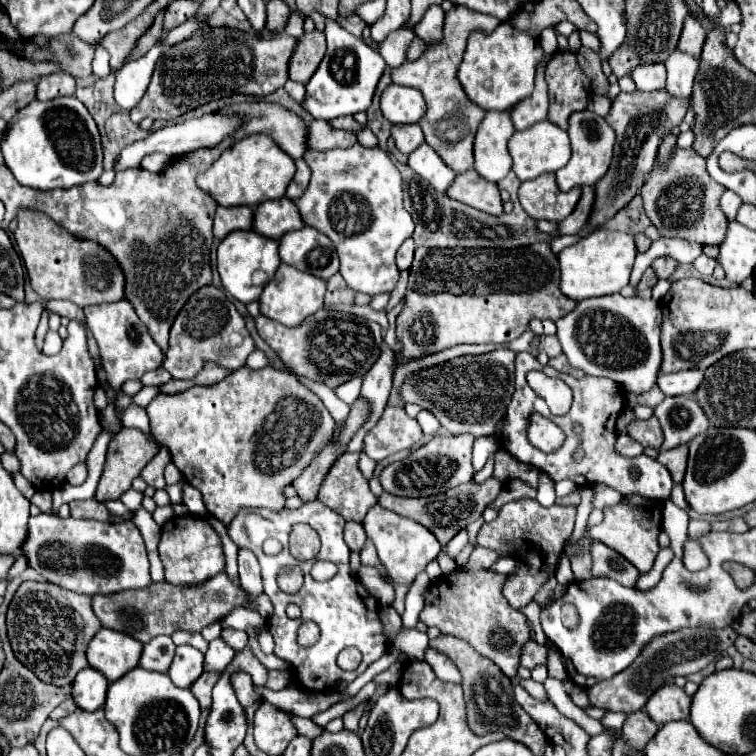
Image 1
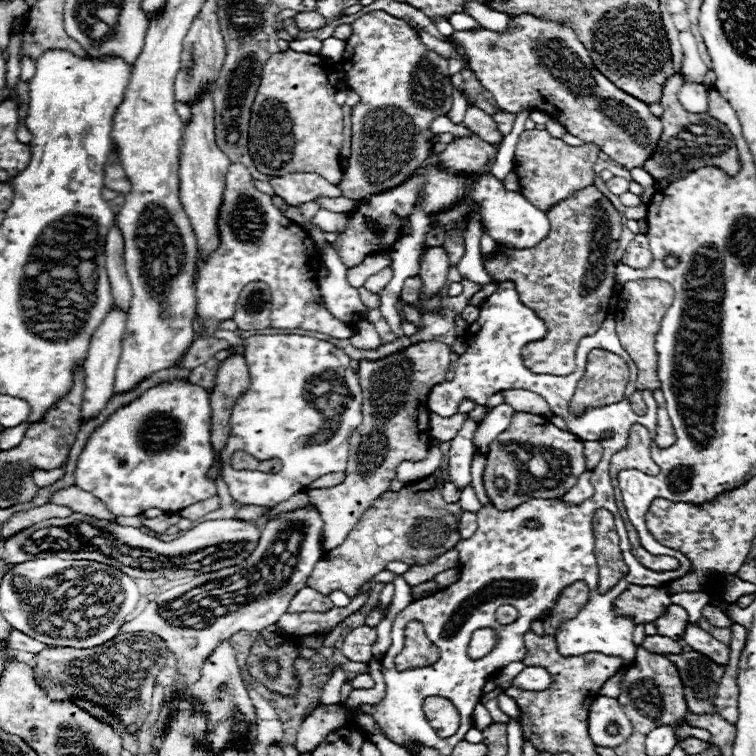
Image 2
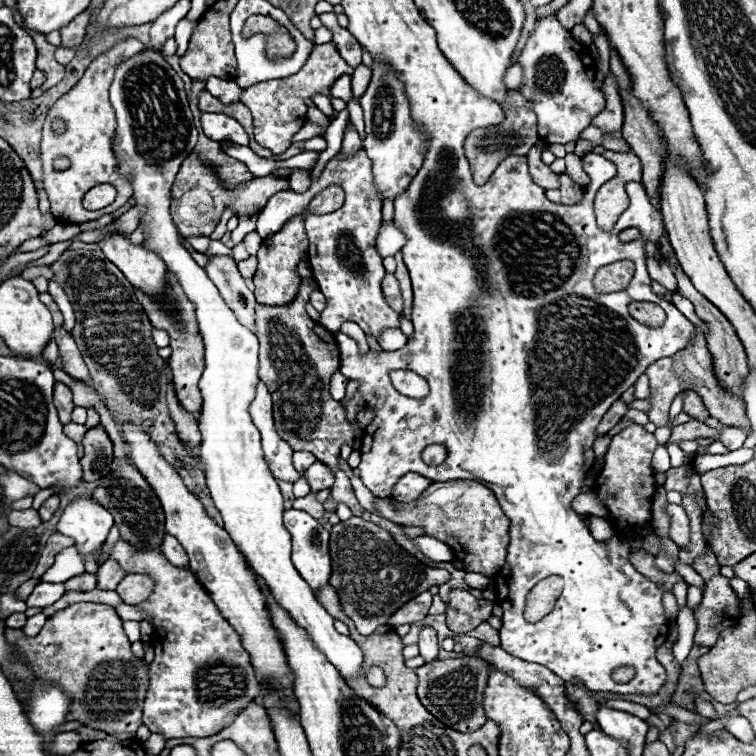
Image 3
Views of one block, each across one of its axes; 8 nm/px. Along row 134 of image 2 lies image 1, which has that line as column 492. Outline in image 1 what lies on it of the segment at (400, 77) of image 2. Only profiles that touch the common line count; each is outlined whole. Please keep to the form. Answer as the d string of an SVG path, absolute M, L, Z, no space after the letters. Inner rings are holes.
M506 348L480 356L454 358L442 366L408 376L402 386L402 398L404 402L430 410L450 434L468 432L476 438L490 436L494 434L496 424L504 418L514 392L514 358L516 354Z

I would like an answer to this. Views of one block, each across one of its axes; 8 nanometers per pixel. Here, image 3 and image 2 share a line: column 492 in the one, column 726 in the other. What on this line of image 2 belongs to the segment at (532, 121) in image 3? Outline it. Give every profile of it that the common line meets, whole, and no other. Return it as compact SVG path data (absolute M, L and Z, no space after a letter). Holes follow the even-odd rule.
M670 76L670 80L666 80L666 84L662 88L660 104L664 106L664 116L660 120L664 124L664 132L658 142L658 150L654 152L654 156L650 160L646 160L644 170L650 172L654 180L674 174L682 168L702 168L702 166L718 166L718 168L726 170L730 176L734 176L740 168L740 162L738 162L738 152L736 152L732 134L728 132L728 128L722 122L714 120L708 112L706 114L686 112L678 102L680 86L682 86L682 78ZM684 132L692 132L694 136L678 136Z

